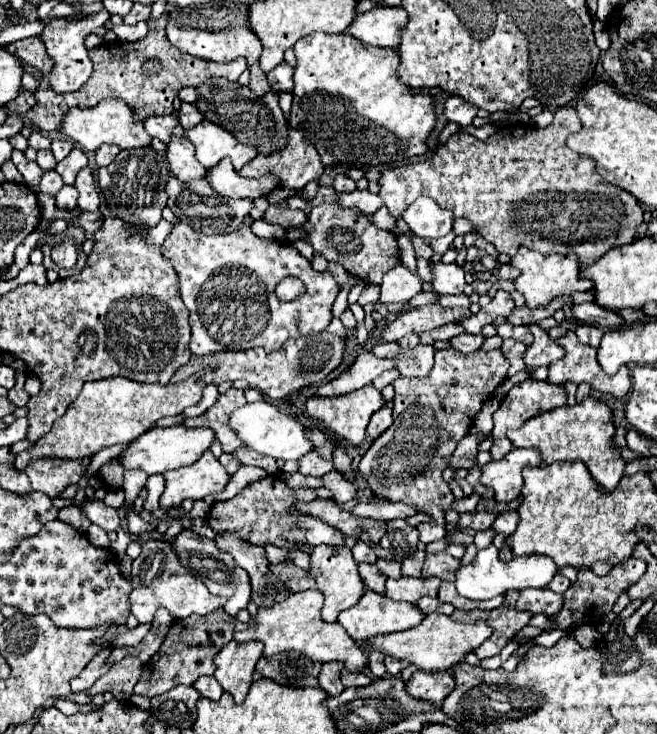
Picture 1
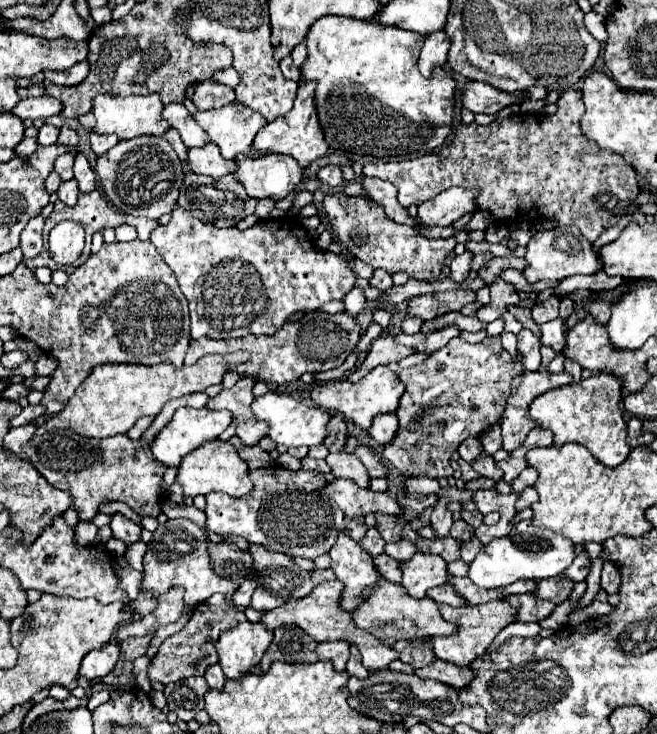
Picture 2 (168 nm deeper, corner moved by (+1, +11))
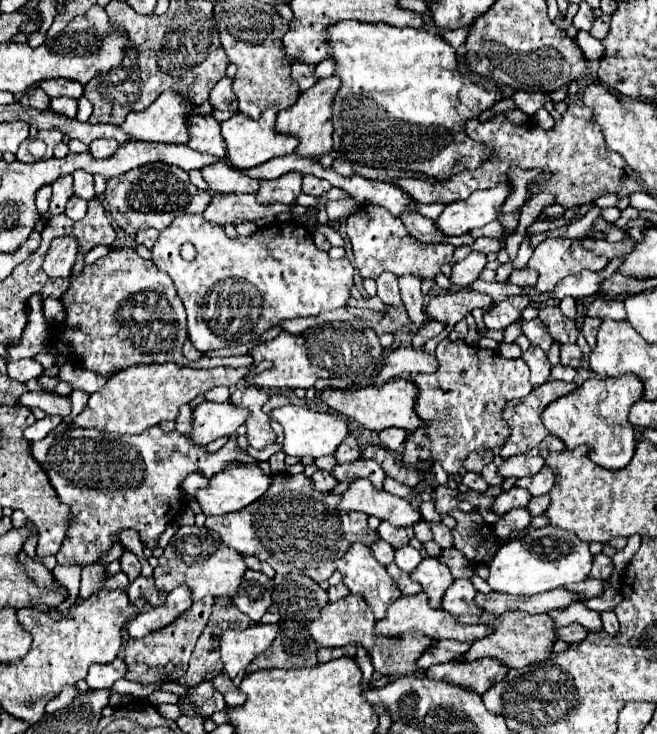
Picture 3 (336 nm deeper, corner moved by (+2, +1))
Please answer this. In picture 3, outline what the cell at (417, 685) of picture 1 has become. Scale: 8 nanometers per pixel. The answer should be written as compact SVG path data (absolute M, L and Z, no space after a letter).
M484 658L478 662L446 662L446 664L436 664L430 666L424 676L426 678L434 678L434 680L444 680L444 682L452 682L460 688L472 690L478 696L482 696L494 682L502 680L506 676L508 668Z

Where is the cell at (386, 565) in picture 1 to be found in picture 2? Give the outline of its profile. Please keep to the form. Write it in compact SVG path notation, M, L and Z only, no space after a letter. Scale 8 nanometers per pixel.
M397 540L397 542L389 542L389 544L385 546L385 554L389 554L391 558L395 558L395 560L399 560L399 562L409 560L415 552L417 552L417 548L415 548L415 544L409 542L409 540Z

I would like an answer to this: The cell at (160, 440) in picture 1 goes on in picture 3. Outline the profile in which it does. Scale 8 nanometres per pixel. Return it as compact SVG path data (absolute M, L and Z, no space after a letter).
M204 402L192 410L192 432L188 434L196 446L206 446L216 438L230 436L248 418L246 410L230 402Z

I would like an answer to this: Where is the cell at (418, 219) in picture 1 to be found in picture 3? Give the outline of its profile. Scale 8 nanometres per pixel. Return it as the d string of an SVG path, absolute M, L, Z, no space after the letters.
M502 184L490 190L472 192L466 200L450 202L444 212L434 220L436 228L446 236L460 236L472 228L496 220L496 214L510 194L510 186Z

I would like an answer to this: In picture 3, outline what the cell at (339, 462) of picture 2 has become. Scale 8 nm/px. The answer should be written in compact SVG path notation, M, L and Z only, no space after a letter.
M354 460L350 464L338 464L332 470L332 476L338 482L348 482L348 480L356 480L356 478L368 478L372 482L374 488L382 488L384 482L384 472L382 468L374 462L374 460Z

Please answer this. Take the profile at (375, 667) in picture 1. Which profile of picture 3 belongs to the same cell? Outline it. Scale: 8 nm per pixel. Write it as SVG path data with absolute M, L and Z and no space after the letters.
M414 594L414 596L400 596L398 600L390 602L386 618L376 622L376 634L378 636L386 636L386 638L402 638L408 632L422 632L432 640L458 640L458 642L474 642L478 638L484 638L486 634L490 634L490 626L458 626L458 622L454 622L454 616L446 614L444 610L434 610L428 606L428 598L426 594Z

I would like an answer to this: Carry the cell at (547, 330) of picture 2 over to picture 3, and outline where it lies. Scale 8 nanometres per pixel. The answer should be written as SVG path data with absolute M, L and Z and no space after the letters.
M560 344L560 364L562 366L578 366L582 360L582 352L576 344Z

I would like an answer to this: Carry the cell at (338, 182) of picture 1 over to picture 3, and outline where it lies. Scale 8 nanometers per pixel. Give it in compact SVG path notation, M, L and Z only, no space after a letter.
M304 176L304 182L302 182L302 192L306 194L312 194L312 196L322 196L324 192L328 192L332 186L328 180L322 180L322 178L316 178L316 176Z

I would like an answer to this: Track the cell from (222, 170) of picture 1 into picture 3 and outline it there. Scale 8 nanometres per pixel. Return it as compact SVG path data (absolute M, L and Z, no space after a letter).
M290 172L290 174L284 174L280 178L274 178L274 180L260 178L258 184L260 184L260 188L256 192L256 200L262 206L274 204L274 202L290 206L292 202L296 202L296 198L302 192L302 174Z

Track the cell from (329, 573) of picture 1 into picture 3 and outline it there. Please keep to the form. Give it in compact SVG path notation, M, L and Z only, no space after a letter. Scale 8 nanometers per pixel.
M364 544L350 546L348 552L336 560L336 570L342 574L342 584L352 594L360 594L366 600L376 620L384 618L390 600L402 596L386 568Z

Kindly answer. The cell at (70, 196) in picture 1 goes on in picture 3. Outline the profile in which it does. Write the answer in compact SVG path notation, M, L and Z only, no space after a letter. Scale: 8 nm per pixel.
M72 196L72 198L68 200L68 204L66 204L64 214L66 214L68 218L72 218L72 220L82 220L84 214L86 214L86 206L88 206L86 200L82 200L82 198L78 198L78 196Z

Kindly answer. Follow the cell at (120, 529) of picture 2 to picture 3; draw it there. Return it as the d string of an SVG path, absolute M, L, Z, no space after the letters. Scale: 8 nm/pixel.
M126 550L122 554L122 558L120 558L120 564L122 564L122 572L130 578L130 582L140 576L140 562L138 562L138 558L136 558L134 552Z

